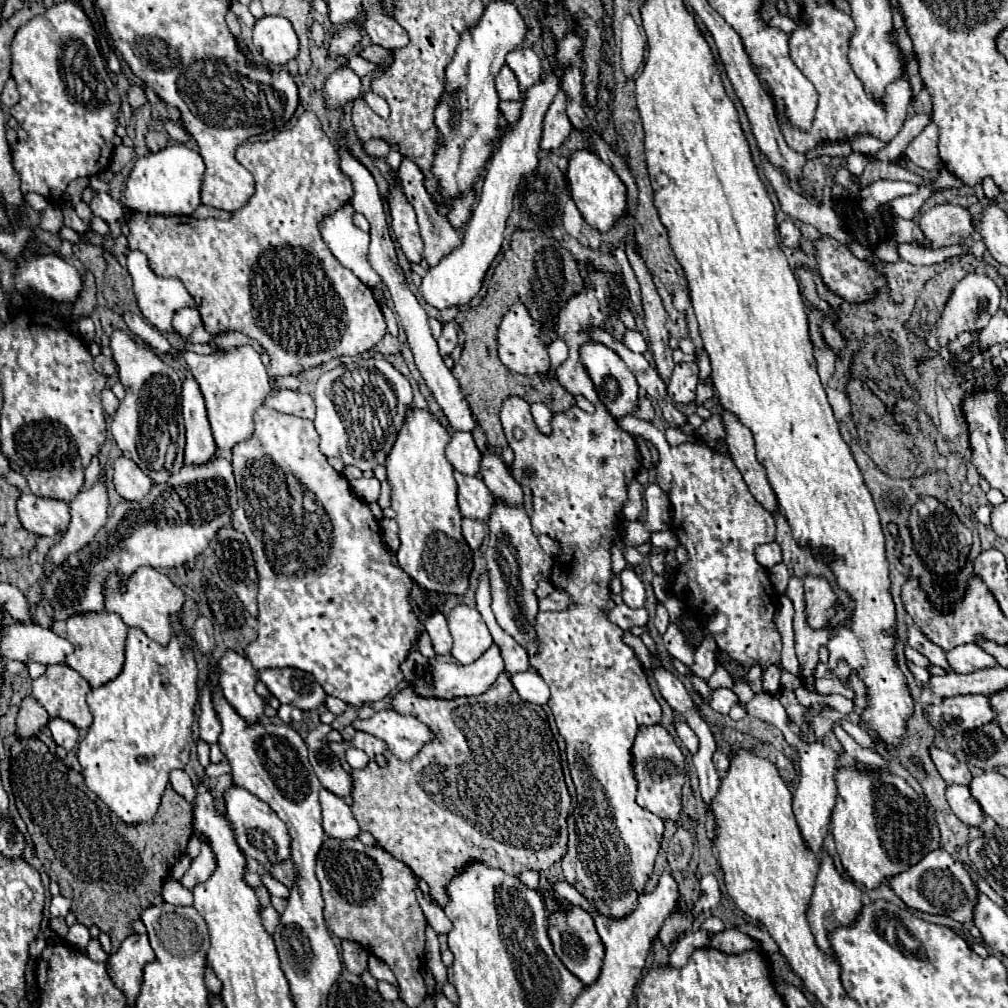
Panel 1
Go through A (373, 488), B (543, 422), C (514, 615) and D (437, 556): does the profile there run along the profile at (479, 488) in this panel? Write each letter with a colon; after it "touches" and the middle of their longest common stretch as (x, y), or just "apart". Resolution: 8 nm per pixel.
A: apart
B: apart
C: touches (492, 512)
D: touches (456, 495)

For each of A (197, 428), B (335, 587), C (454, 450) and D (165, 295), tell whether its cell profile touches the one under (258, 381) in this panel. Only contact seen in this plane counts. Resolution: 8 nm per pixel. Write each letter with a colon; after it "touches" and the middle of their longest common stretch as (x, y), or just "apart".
A: touches (205, 409)
B: touches (254, 428)
C: apart
D: apart

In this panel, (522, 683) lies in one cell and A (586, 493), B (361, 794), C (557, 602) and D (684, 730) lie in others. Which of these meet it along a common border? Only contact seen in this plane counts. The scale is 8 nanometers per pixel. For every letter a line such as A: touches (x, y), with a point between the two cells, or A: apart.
A: touches (545, 684)
B: touches (519, 695)
C: apart
D: apart

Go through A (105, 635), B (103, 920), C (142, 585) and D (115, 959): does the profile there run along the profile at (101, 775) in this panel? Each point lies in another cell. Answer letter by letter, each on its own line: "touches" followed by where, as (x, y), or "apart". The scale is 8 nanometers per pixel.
A: touches (122, 666)
B: touches (114, 812)
C: touches (152, 639)
D: apart

